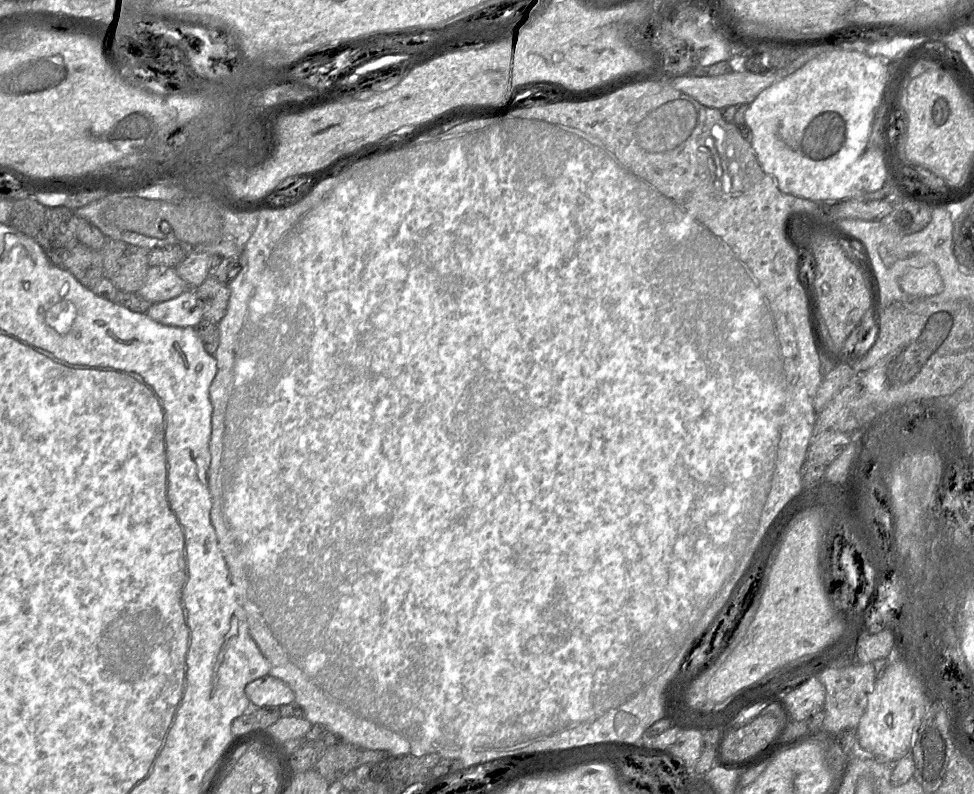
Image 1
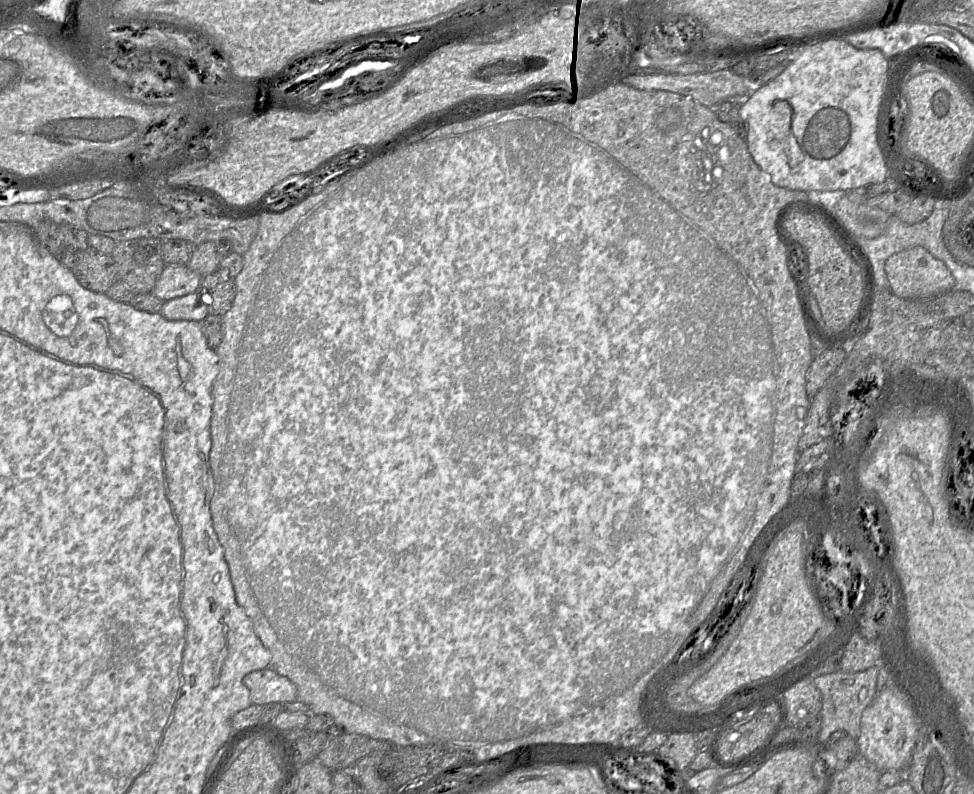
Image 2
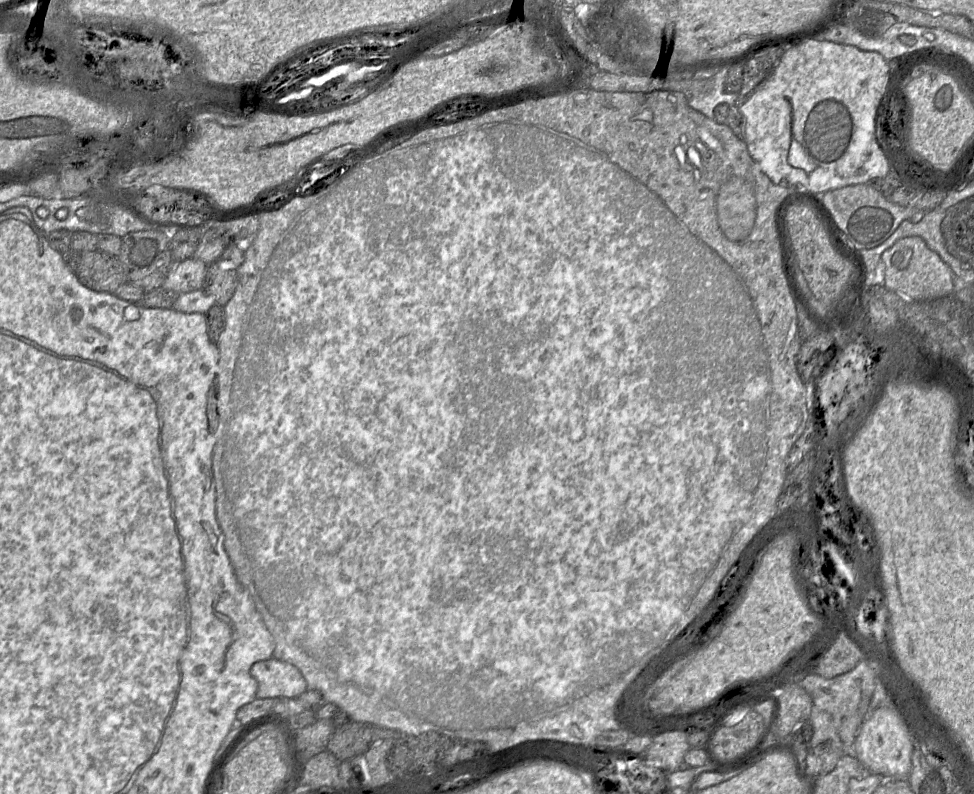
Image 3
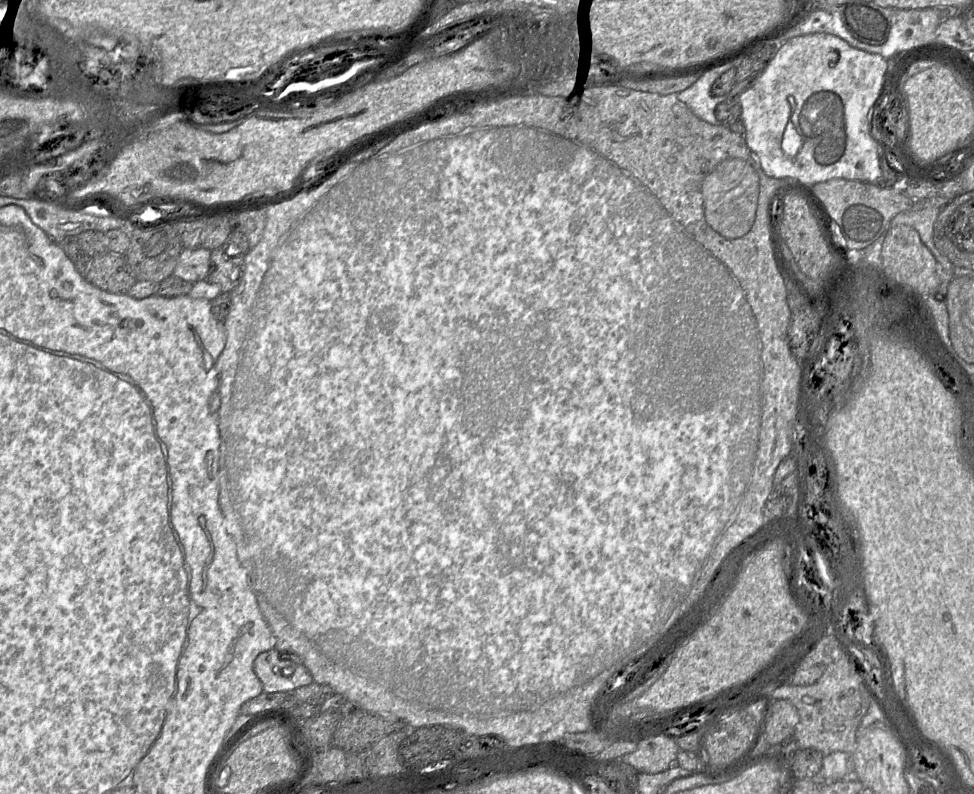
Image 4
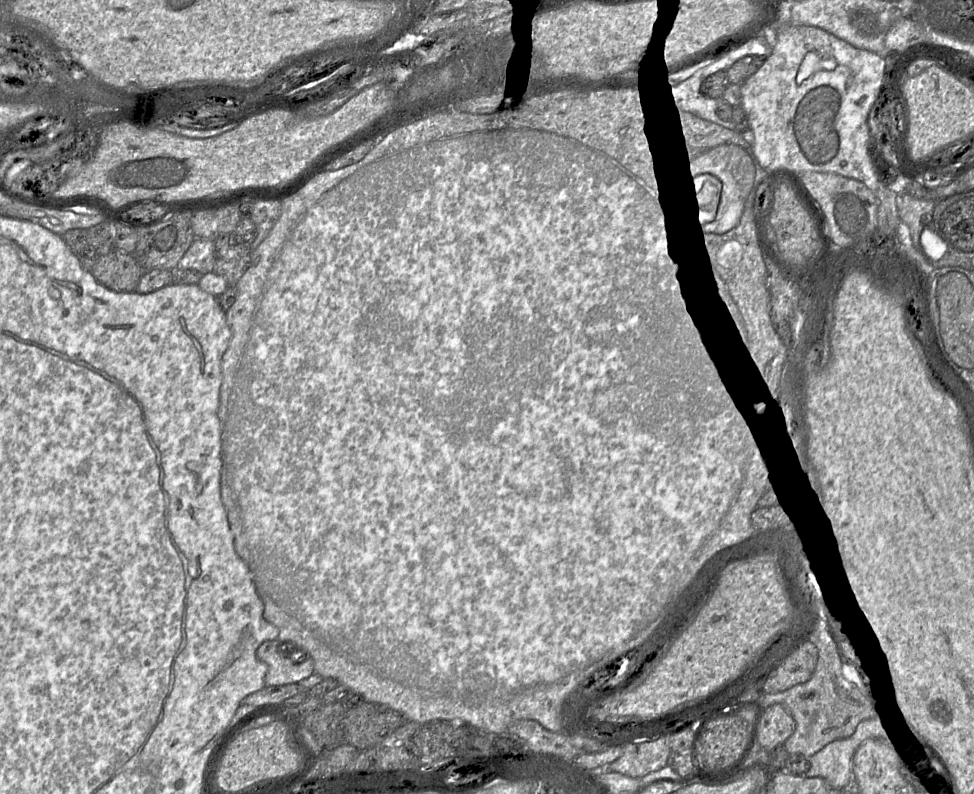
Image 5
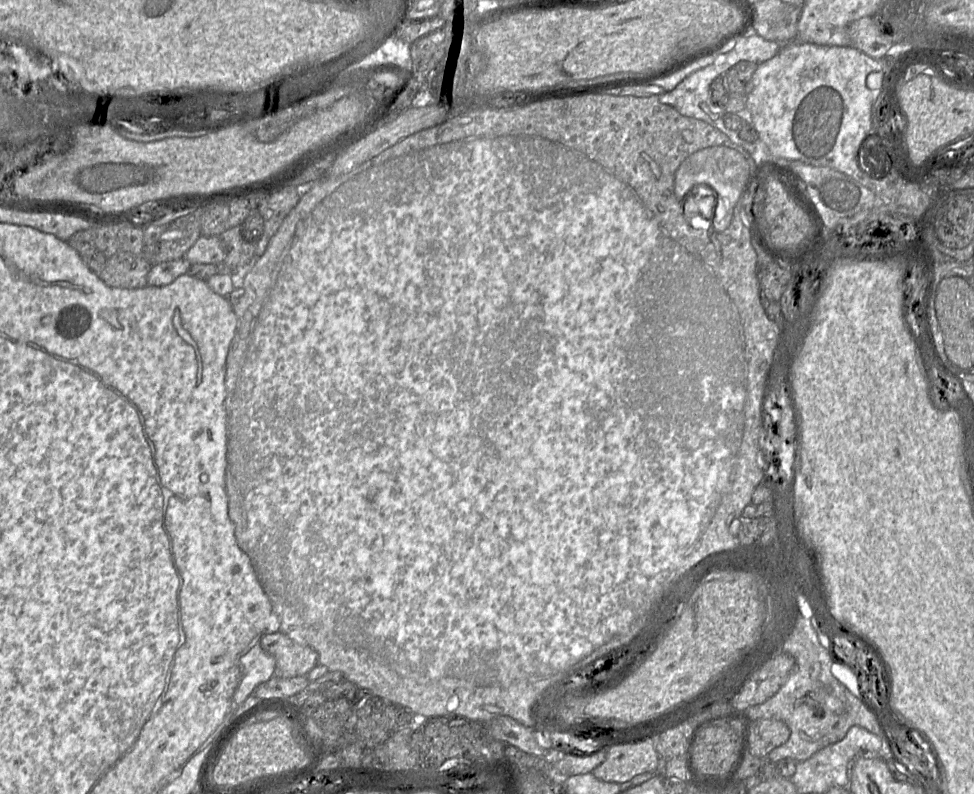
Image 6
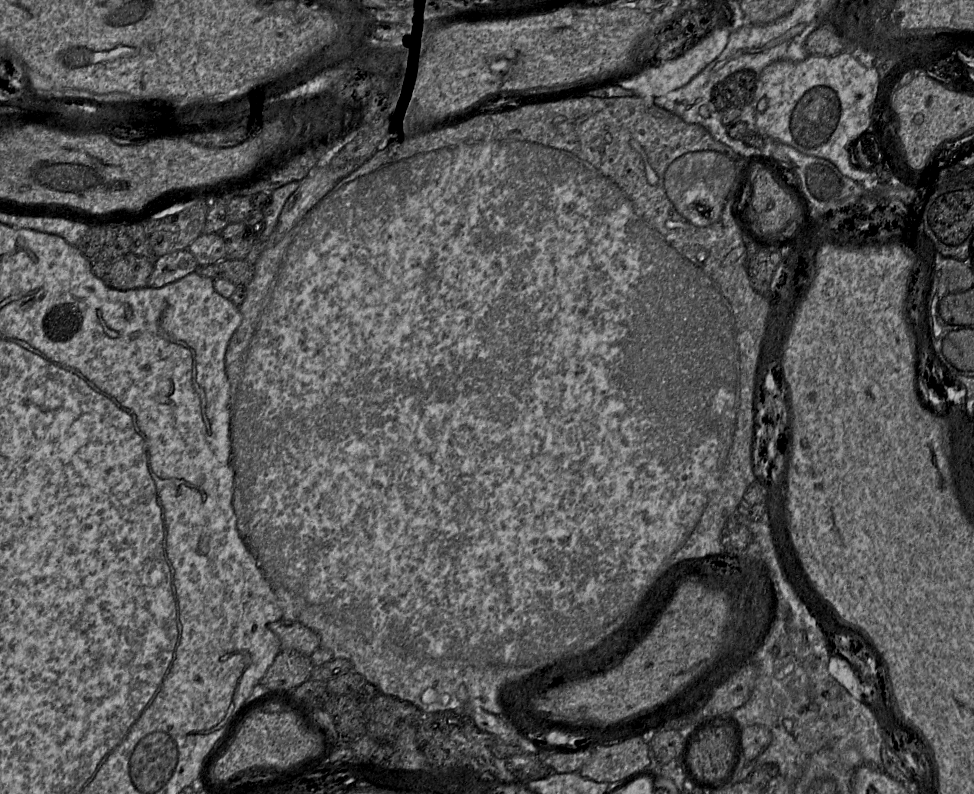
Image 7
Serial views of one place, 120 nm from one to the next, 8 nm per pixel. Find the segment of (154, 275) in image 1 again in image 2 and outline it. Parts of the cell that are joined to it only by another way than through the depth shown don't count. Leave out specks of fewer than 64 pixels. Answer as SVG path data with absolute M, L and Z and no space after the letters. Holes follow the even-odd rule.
M165 265L151 293L164 301L181 297L197 291L202 277L187 265Z

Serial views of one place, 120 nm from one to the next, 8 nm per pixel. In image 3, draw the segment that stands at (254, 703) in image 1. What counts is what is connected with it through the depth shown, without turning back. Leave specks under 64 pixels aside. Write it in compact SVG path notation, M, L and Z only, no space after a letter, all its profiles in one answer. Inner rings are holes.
M274 657L254 663L250 674L257 682L257 698L297 698L307 690L300 671Z

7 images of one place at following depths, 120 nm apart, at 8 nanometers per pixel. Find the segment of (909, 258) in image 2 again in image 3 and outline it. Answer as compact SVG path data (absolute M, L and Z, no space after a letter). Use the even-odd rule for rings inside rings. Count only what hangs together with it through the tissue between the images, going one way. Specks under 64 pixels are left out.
M919 236L897 240L882 253L881 260L885 265L884 286L899 296L914 301L929 301L955 293L952 269Z

